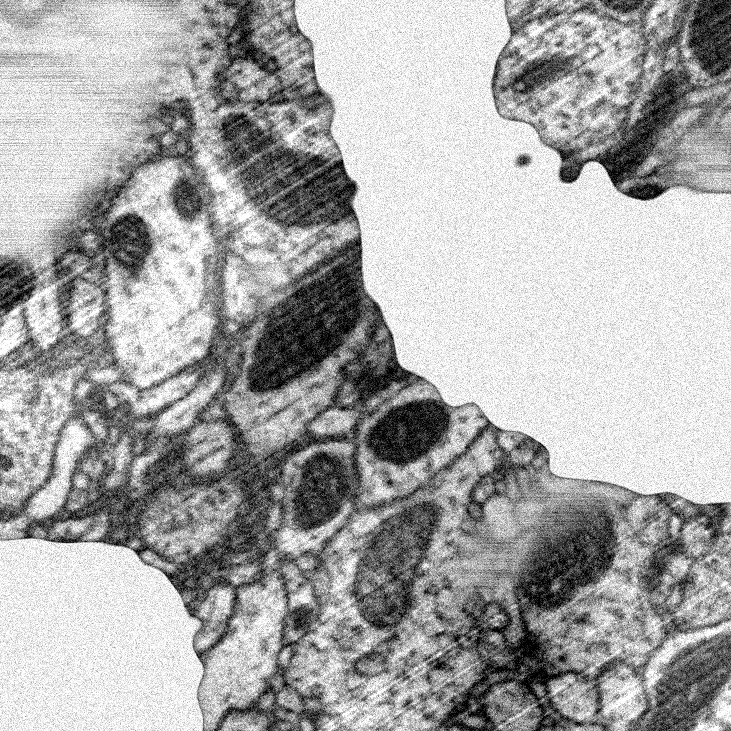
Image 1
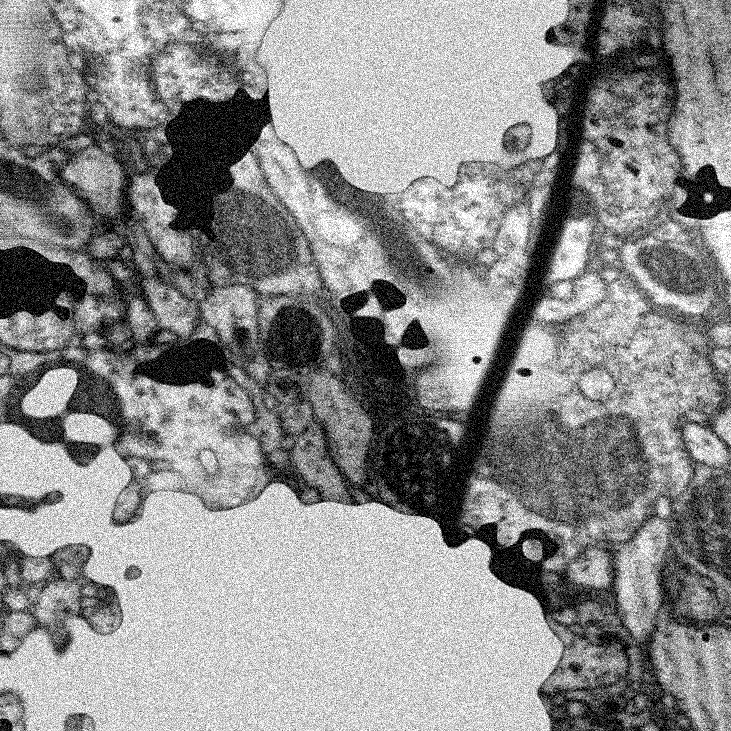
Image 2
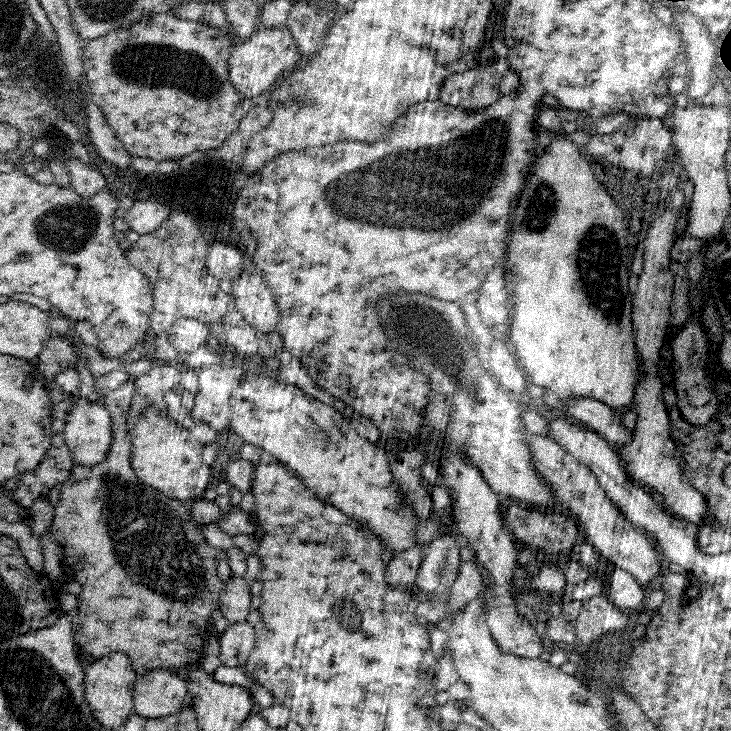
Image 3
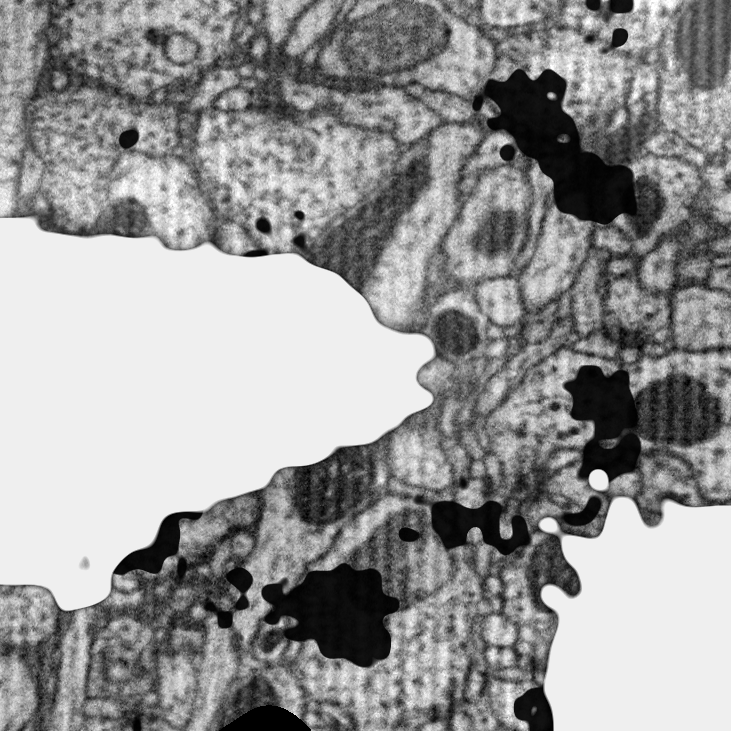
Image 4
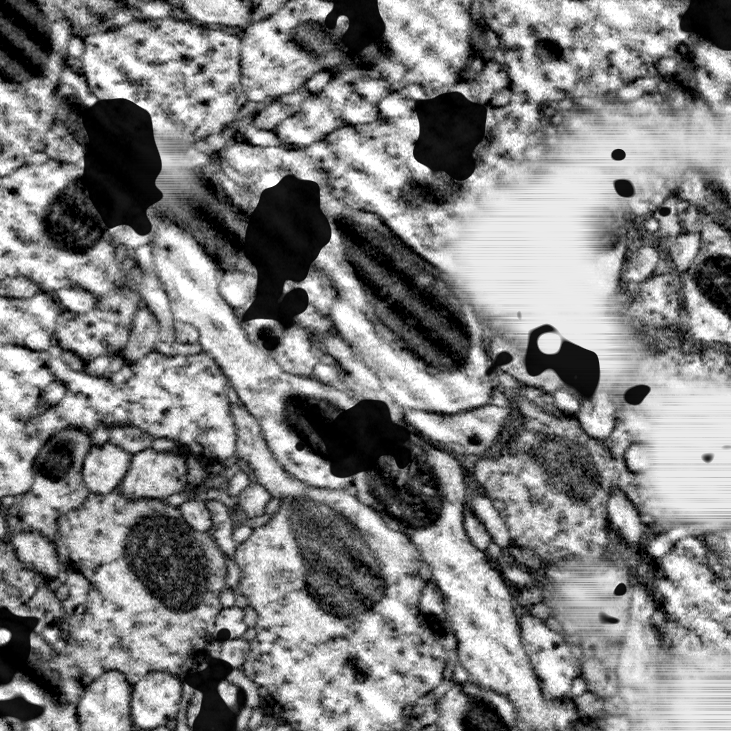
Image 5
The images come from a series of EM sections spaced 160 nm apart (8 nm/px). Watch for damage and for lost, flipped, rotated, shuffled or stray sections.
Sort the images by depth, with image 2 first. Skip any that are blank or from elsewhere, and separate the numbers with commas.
2, 4, 5, 1, 3

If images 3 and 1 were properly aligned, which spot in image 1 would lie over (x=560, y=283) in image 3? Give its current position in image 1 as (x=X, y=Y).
(x=170, y=283)

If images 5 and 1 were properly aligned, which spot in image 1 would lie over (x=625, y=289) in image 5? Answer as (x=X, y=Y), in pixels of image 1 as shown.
(x=105, y=289)

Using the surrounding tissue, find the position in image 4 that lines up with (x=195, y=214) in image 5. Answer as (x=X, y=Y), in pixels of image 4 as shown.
(x=535, y=214)

